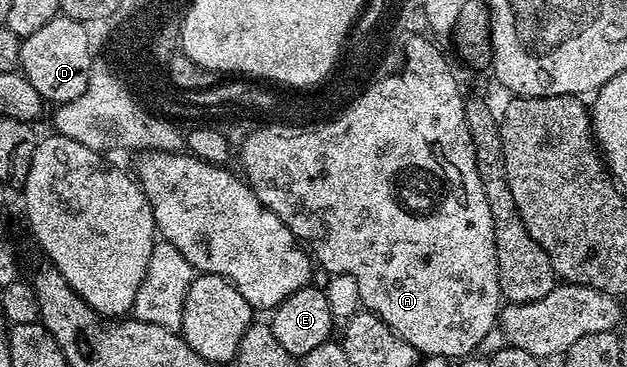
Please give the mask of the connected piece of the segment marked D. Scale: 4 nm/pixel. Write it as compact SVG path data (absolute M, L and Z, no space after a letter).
M59 17L48 21L36 33L25 36L20 49L20 71L26 80L40 93L47 104L59 105L75 101L89 84L91 58L86 46L86 36L73 19Z

